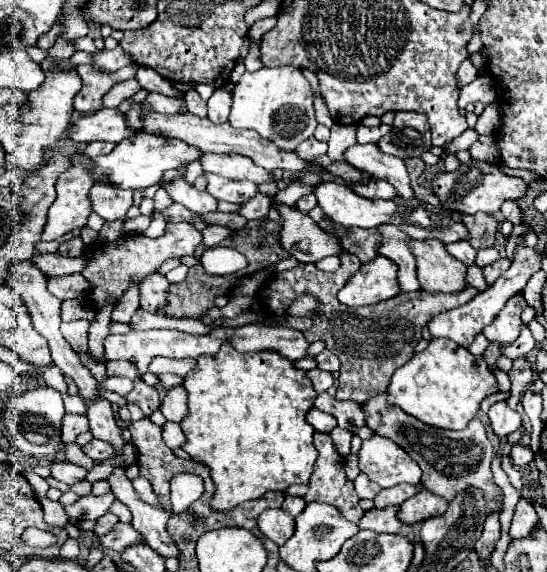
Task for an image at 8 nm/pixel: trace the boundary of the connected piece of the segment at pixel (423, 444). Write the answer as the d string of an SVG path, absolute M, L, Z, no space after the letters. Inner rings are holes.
M383 394L381 398L371 398L371 402L365 402L363 412L367 414L367 426L373 428L375 434L397 442L421 466L421 484L427 490L451 500L457 492L465 490L467 486L479 486L485 492L487 510L501 510L503 494L495 486L491 474L493 446L485 434L485 426L477 418L473 418L465 430L433 428L419 422L417 418L411 418L397 406L387 404L387 394Z

